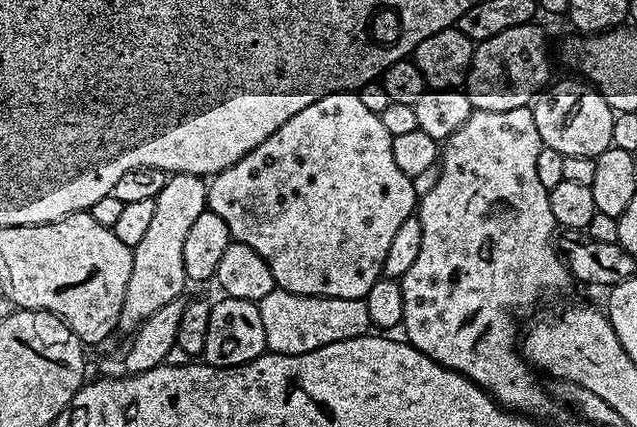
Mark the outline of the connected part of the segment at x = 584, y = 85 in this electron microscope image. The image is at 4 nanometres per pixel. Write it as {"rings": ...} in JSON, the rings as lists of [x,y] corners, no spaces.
{"rings":[[[583,79],[564,80],[561,84],[553,83],[545,87],[535,97],[531,105],[534,114],[534,126],[538,126],[538,134],[543,147],[558,150],[558,154],[566,156],[601,156],[607,148],[612,147],[614,134],[614,113],[612,107],[602,98],[591,84]]]}

